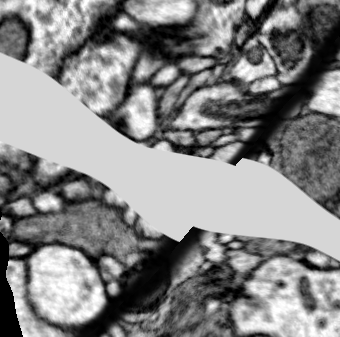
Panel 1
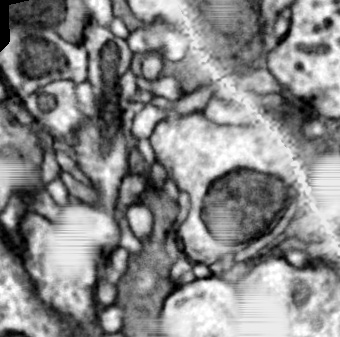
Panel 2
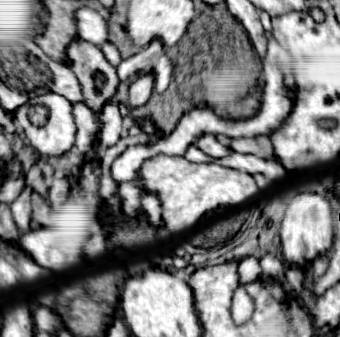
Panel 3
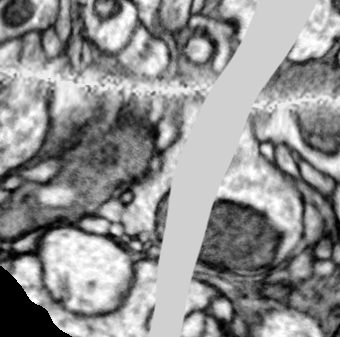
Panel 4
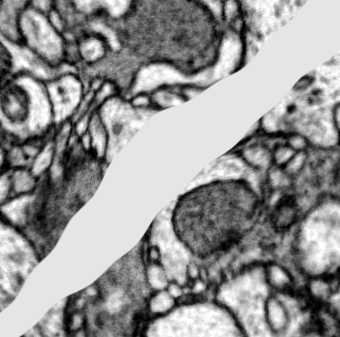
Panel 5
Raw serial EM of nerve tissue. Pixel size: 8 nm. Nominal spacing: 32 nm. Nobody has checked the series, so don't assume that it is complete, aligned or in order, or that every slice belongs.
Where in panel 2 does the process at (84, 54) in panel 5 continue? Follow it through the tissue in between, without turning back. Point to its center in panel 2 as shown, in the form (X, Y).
(153, 67)

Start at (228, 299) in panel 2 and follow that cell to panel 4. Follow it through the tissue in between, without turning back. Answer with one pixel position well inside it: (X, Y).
(88, 272)

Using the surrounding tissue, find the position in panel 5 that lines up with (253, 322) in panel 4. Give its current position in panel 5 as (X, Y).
(300, 260)

